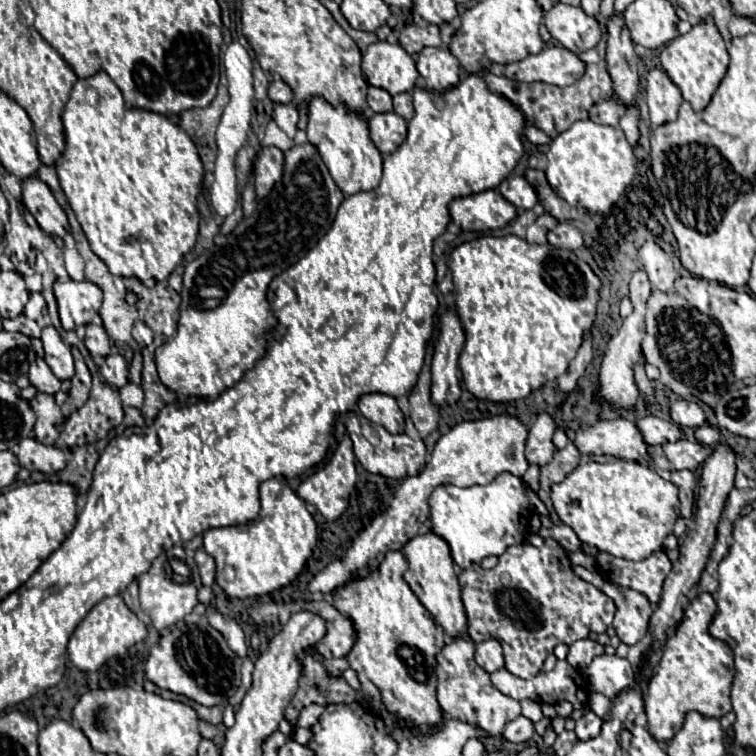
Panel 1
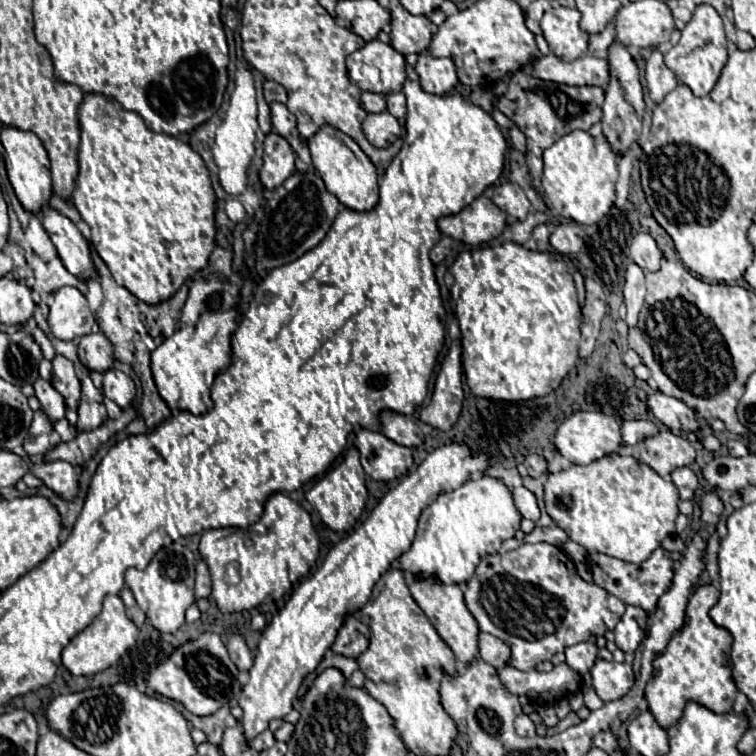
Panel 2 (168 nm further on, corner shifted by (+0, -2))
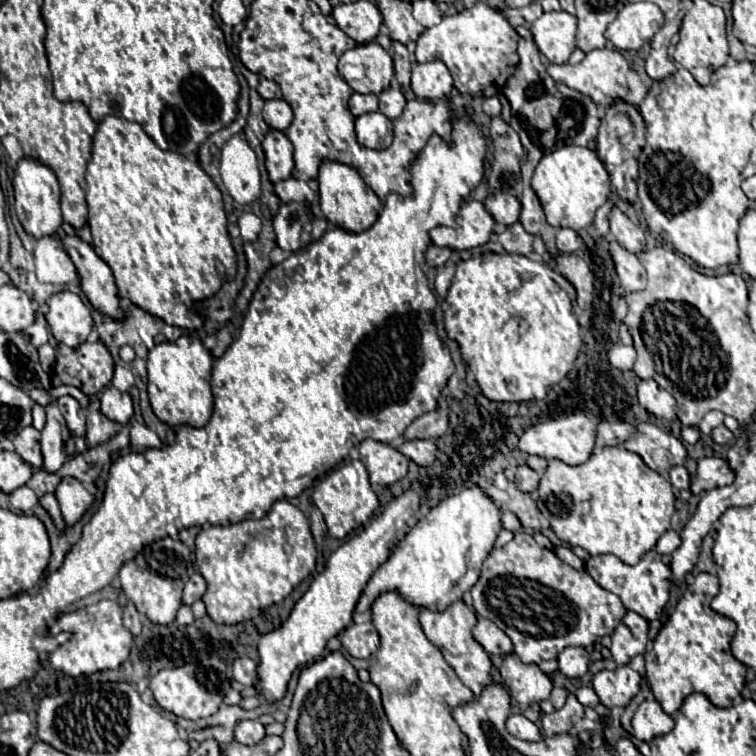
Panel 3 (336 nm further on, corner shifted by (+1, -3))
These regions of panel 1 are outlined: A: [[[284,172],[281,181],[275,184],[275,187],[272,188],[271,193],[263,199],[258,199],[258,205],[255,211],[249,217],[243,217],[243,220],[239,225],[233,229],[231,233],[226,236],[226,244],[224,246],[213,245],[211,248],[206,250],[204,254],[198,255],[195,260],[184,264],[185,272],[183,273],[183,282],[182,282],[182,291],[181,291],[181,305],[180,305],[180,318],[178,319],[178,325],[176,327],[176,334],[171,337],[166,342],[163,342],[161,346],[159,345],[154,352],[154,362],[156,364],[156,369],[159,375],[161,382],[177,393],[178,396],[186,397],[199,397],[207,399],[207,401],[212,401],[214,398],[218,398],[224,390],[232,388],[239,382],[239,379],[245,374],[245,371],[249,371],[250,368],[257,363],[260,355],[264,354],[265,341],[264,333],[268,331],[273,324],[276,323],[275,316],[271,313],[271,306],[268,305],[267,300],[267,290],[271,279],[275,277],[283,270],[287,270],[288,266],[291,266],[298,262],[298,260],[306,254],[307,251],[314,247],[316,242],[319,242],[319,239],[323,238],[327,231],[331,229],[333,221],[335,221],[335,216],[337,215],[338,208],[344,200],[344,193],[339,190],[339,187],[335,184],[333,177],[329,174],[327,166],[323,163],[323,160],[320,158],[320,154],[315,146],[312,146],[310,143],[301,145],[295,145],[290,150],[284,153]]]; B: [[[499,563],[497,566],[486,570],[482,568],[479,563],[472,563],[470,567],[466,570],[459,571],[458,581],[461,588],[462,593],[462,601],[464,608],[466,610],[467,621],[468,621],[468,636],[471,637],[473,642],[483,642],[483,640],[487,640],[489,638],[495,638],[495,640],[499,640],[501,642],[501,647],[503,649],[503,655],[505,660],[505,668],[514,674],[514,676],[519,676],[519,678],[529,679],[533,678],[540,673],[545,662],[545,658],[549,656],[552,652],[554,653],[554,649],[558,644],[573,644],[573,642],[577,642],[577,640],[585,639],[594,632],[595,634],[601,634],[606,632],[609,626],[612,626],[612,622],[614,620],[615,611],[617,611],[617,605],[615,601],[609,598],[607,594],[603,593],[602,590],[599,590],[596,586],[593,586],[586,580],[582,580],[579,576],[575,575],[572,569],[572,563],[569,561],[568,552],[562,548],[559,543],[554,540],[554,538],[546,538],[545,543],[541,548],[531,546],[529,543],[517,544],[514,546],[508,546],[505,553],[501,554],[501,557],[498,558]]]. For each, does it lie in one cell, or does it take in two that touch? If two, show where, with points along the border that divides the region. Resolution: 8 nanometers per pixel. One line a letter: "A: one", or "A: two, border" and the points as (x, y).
A: one
B: one

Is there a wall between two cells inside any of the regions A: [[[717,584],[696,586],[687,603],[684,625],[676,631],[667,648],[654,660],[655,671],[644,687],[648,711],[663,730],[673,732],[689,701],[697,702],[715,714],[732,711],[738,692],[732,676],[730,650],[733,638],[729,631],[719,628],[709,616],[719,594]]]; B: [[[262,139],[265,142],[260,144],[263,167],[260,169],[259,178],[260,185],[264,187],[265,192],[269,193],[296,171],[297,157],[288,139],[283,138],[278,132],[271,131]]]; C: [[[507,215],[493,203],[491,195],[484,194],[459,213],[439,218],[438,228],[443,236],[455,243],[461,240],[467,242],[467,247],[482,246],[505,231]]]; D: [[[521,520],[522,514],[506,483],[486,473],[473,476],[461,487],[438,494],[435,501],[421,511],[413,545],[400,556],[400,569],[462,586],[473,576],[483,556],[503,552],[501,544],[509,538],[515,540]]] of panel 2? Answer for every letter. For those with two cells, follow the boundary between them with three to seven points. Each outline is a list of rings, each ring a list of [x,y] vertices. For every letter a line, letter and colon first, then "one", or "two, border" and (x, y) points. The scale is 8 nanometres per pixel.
A: one
B: one
C: one
D: one

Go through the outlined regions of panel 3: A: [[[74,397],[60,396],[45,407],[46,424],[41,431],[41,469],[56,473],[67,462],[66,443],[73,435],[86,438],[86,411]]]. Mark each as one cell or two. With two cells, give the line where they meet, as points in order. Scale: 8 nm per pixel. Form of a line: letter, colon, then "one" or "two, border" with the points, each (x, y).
A: two, border (55, 401), (55, 405), (63, 416), (63, 421), (71, 435)

